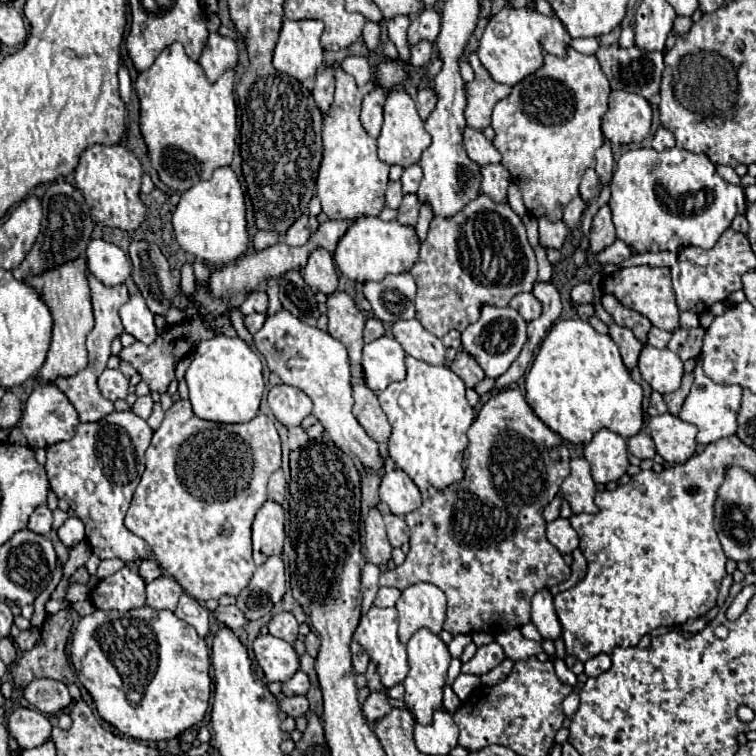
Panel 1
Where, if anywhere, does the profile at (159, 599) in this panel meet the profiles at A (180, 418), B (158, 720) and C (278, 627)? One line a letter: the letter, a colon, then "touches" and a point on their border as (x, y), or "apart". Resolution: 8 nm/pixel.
A: touches (174, 580)
B: touches (159, 608)
C: apart

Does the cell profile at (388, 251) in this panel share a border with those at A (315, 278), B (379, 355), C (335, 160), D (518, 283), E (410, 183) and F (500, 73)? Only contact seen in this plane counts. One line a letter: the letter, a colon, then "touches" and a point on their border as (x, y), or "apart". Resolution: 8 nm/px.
A: touches (334, 262)
B: apart
C: touches (368, 215)
D: touches (417, 258)
E: apart
F: apart

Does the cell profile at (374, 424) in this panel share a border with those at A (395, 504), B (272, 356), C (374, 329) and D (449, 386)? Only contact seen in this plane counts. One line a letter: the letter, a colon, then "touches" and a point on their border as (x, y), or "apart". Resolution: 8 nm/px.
A: apart
B: touches (358, 420)
C: apart
D: touches (386, 416)

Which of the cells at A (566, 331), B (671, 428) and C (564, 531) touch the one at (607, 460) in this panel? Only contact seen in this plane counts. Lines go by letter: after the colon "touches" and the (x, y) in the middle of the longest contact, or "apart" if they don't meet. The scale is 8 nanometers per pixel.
A: touches (608, 430)
B: apart
C: apart

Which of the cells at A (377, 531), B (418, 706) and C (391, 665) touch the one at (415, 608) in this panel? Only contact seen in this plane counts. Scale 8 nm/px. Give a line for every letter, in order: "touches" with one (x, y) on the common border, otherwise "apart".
A: apart
B: touches (418, 630)
C: touches (397, 627)

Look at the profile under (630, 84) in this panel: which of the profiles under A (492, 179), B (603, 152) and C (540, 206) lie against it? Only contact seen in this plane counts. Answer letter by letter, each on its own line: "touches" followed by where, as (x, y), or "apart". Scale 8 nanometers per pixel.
A: apart
B: apart
C: touches (603, 72)

